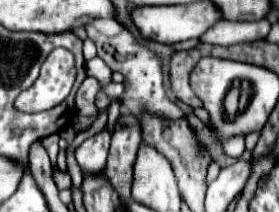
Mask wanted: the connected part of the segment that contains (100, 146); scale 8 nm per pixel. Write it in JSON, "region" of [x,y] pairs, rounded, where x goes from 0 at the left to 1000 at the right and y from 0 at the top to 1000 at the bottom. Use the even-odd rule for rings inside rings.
{"region":[[[373,604],[366,623],[337,632],[330,651],[301,660],[272,708],[272,755],[308,821],[358,811],[387,745],[387,689],[394,689],[394,623]]]}

